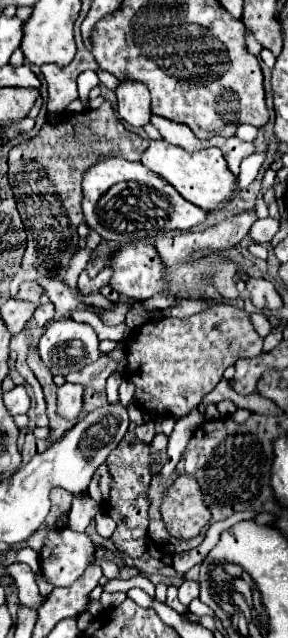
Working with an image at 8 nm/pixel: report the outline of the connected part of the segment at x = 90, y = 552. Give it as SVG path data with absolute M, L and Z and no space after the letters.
M70 528L52 530L40 550L40 568L54 586L70 586L94 558L94 542L88 532Z

